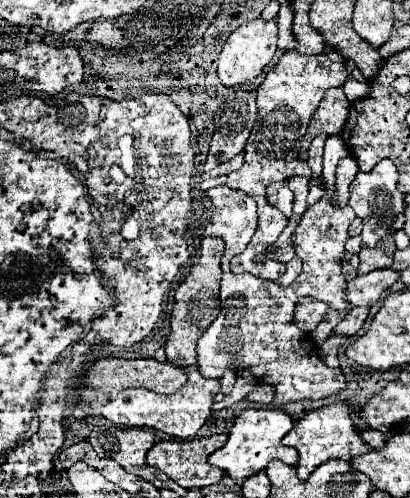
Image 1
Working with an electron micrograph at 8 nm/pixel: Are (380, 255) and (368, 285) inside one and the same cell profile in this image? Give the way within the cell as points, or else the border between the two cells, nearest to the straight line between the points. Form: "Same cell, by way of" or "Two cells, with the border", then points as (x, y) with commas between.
Two cells, with the border (357, 276), (364, 276), (368, 273), (371, 273), (372, 271), (377, 271), (378, 269), (392, 268)

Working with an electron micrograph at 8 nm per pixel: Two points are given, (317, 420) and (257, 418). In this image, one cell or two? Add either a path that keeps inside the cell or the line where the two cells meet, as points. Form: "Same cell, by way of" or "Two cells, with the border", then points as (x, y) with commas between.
Two cells, with the border (295, 421), (292, 430), (282, 439), (282, 445), (285, 445), (286, 447), (294, 447), (294, 449), (298, 451), (298, 462), (295, 466)

